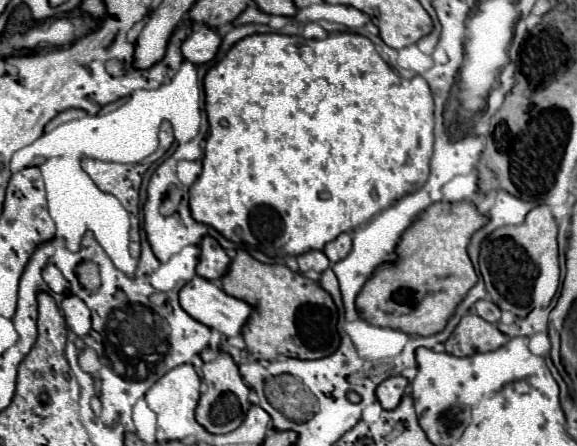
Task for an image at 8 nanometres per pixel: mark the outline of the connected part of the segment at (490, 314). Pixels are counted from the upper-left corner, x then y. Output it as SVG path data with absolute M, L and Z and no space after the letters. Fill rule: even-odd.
M477 300L477 302L475 302L475 312L477 312L483 320L487 320L487 322L491 322L491 324L497 324L499 318L501 318L501 310L499 310L491 300Z

